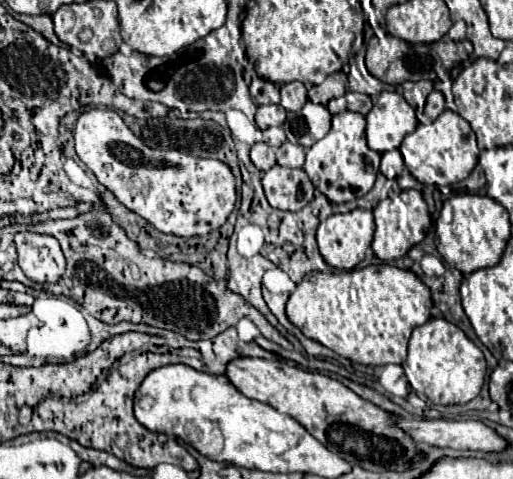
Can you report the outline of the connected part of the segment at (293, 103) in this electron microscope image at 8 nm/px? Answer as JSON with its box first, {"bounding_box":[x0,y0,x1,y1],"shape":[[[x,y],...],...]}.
{"bounding_box":[281,81,307,111],"shape":[[[293,81],[281,85],[281,107],[287,111],[301,111],[301,107],[307,103],[307,89],[303,83]]]}

